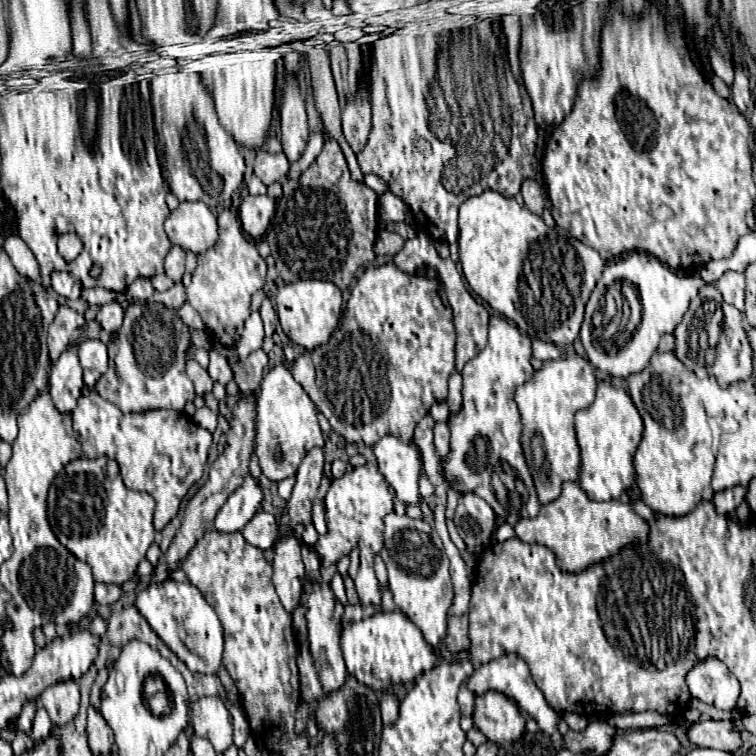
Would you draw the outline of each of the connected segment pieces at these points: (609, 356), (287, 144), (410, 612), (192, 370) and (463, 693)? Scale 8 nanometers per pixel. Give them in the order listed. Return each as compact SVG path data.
M634 251L626 259L620 259L612 265L608 265L606 271L612 275L612 279L628 279L638 287L640 301L642 301L642 307L644 307L642 321L638 325L638 329L634 331L630 343L626 343L616 353L606 353L602 345L596 345L594 337L592 337L592 313L600 309L600 298L603 296L599 293L600 282L598 281L585 307L584 323L582 323L582 329L580 329L580 341L582 341L582 345L586 349L586 355L588 355L588 359L594 367L598 367L600 371L610 373L612 377L626 379L628 375L642 371L650 363L652 353L658 349L660 337L678 327L682 315L688 309L690 299L698 293L698 289L704 285L704 281L698 275L678 277L672 269L662 265L654 255L648 255L648 253L642 253L642 251Z
M288 75L282 105L280 105L280 141L284 147L284 153L290 163L298 161L308 145L308 119L306 119L306 107L304 97L298 85L298 79L294 75Z
M390 513L384 517L384 523L386 523L384 549L382 549L380 557L384 559L386 569L388 569L388 583L390 583L390 591L394 595L394 601L402 609L402 613L412 623L416 623L416 627L420 627L426 643L432 649L436 649L446 635L448 611L452 607L452 579L450 579L450 571L448 571L448 567L450 567L448 557L444 555L444 545L440 543L440 537L436 535L436 531L426 521L416 521L416 519L410 519L408 515Z
M188 355L188 363L186 363L186 373L188 377L192 379L194 387L196 387L196 395L206 395L206 393L212 393L212 385L214 381L210 379L210 375L206 373L206 369L202 369L190 355Z
M466 681L460 685L460 691L458 691L458 705L460 705L460 713L470 717L472 715L472 707L474 707L474 693L468 689Z

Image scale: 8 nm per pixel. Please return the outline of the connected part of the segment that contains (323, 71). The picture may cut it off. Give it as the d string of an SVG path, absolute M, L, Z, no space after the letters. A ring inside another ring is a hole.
M316 45L308 51L308 63L310 63L310 71L312 71L314 101L316 101L318 113L324 121L324 129L332 139L336 139L340 143L340 147L346 155L352 179L362 181L362 171L356 163L356 155L342 135L340 105L338 105L338 95L336 95L336 89L334 89L334 79L332 79L332 73L330 73L330 63L328 63L328 55L326 55L324 45Z

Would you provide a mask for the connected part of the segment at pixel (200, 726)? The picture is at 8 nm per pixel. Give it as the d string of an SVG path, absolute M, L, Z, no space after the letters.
M202 697L192 705L192 727L194 733L208 739L218 753L224 753L232 745L232 717L220 697Z

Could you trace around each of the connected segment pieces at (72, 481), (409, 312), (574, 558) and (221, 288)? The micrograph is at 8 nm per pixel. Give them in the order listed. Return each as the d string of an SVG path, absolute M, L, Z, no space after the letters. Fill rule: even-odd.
M80 457L64 467L50 487L48 523L56 539L92 567L96 581L122 585L136 575L138 563L154 541L154 507L156 501L148 493L126 489L116 461Z
M386 263L366 269L362 277L358 277L346 305L346 315L340 321L338 331L332 333L330 341L312 353L306 351L303 354L310 355L310 358L303 361L303 355L300 355L292 365L286 363L286 367L292 369L293 377L326 415L332 429L346 441L374 445L380 437L394 435L408 443L414 435L416 423L430 411L434 403L446 401L448 397L448 379L454 373L454 339L456 333L452 311L442 301L438 283L428 281L426 277L408 275L394 263Z
M566 481L560 497L542 505L538 517L520 519L514 525L514 533L524 543L546 545L556 555L556 563L562 571L576 573L592 563L604 561L632 541L646 541L648 523L638 517L630 505L620 501L590 501L576 481Z
M224 209L218 215L218 243L198 255L198 267L192 273L192 283L186 289L188 303L200 313L208 331L226 347L236 345L244 321L250 317L250 297L266 283L266 261L260 257L256 243L244 235L236 213Z

